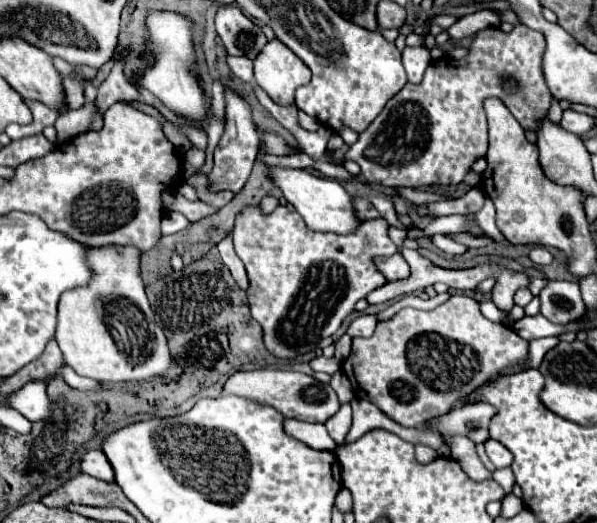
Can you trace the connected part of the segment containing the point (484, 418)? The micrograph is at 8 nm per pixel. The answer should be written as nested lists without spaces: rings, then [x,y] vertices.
[[[463,404],[463,406],[453,408],[445,416],[429,420],[425,428],[439,432],[443,436],[463,434],[469,440],[473,440],[475,444],[479,444],[489,438],[487,426],[489,426],[493,412],[495,408],[491,408],[489,404]]]

